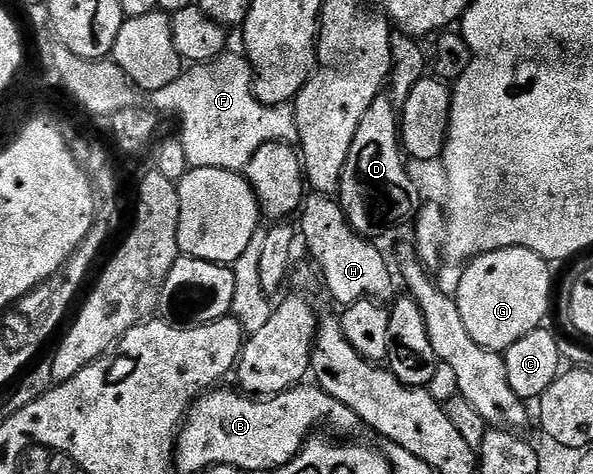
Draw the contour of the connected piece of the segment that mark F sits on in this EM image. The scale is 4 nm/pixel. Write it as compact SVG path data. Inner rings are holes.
M233 50L206 64L187 67L176 82L168 82L164 90L152 93L152 100L155 112L171 112L182 123L180 139L190 168L242 172L260 146L298 139L293 107L260 102L254 96L250 61Z

